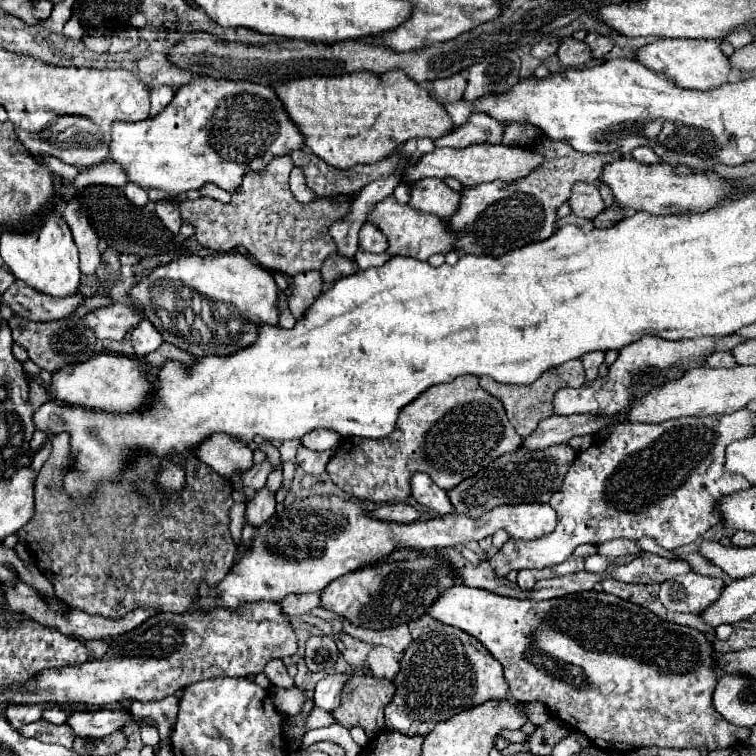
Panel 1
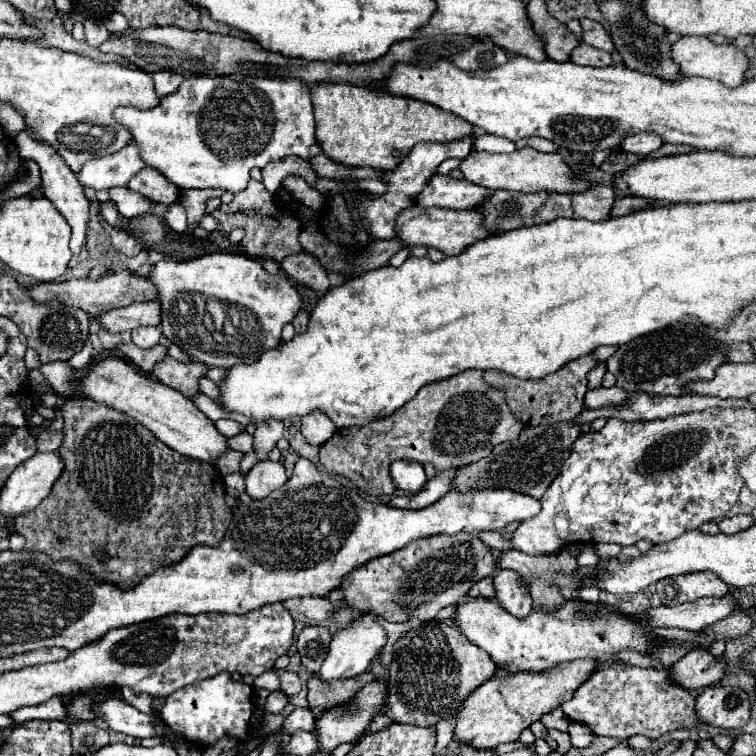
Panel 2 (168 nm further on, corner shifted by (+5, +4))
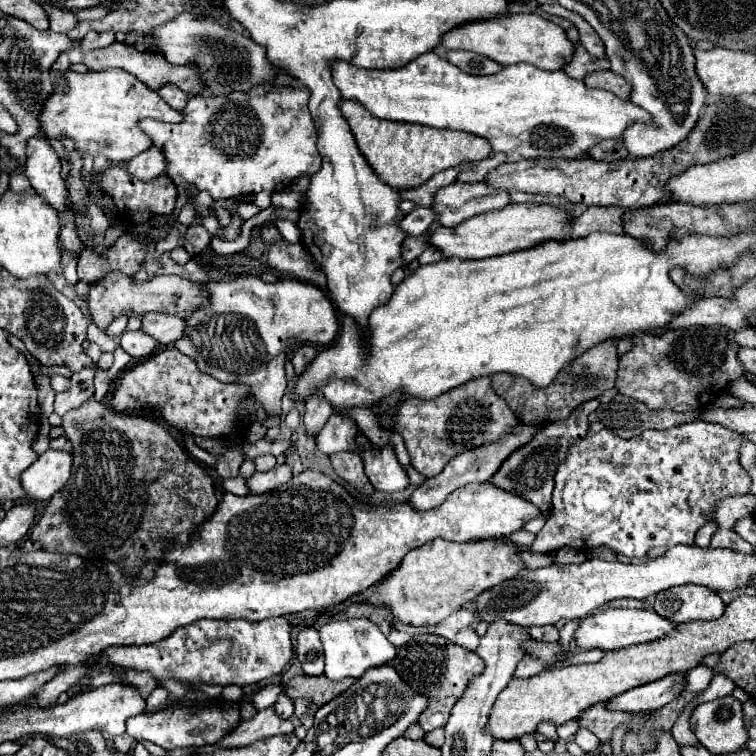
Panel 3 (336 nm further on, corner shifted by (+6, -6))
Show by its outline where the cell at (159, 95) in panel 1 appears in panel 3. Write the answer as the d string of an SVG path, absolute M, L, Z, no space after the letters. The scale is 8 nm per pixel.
M172 85L162 87L162 89L158 91L158 95L160 95L170 107L174 107L174 109L178 109L178 111L182 111L182 109L186 107L186 103L188 103L188 95L186 95L184 91L180 91L178 87L172 87Z

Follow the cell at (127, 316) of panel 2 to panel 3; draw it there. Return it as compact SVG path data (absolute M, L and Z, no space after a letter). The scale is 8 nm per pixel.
M146 313L142 319L142 331L154 337L158 343L168 345L184 335L184 319L164 313Z

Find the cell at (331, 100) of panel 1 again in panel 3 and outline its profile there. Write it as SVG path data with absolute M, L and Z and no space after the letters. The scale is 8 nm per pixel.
M342 101L340 109L350 123L362 155L368 159L368 163L372 163L376 175L380 175L382 181L396 189L416 189L444 169L458 167L468 161L482 161L492 155L492 147L488 147L488 141L472 133L376 119L356 101Z

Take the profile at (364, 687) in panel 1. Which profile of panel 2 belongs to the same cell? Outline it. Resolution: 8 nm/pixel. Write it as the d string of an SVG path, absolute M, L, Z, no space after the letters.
M363 673L353 679L341 679L331 683L323 683L313 677L309 681L309 705L311 709L317 709L317 715L321 715L325 709L333 709L333 705L345 705L345 701L351 701L357 695L357 689L361 689L361 685L367 685L373 679L373 673Z

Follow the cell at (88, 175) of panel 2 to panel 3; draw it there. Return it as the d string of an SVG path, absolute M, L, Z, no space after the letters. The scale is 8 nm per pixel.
M150 147L144 153L130 159L128 163L128 171L142 181L150 181L154 177L166 175L166 169L168 163L164 163L164 153L160 151L160 147Z

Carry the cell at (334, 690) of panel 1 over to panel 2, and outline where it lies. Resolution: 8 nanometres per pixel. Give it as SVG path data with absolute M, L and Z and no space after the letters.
M353 621L333 637L327 659L317 677L321 677L321 681L357 677L367 671L371 659L381 651L383 645L383 627L377 623L365 627L361 621Z

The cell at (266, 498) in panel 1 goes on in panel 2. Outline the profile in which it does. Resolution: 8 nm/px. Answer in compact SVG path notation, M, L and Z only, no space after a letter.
M263 461L257 463L247 475L245 475L245 485L247 485L247 495L255 501L269 497L269 493L281 489L285 485L287 475L285 467L281 463L273 461Z

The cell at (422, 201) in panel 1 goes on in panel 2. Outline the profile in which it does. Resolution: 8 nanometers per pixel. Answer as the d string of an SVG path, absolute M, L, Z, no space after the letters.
M435 175L423 187L417 197L419 207L443 207L443 209L473 209L491 191L469 183L465 179L451 179L449 175Z

